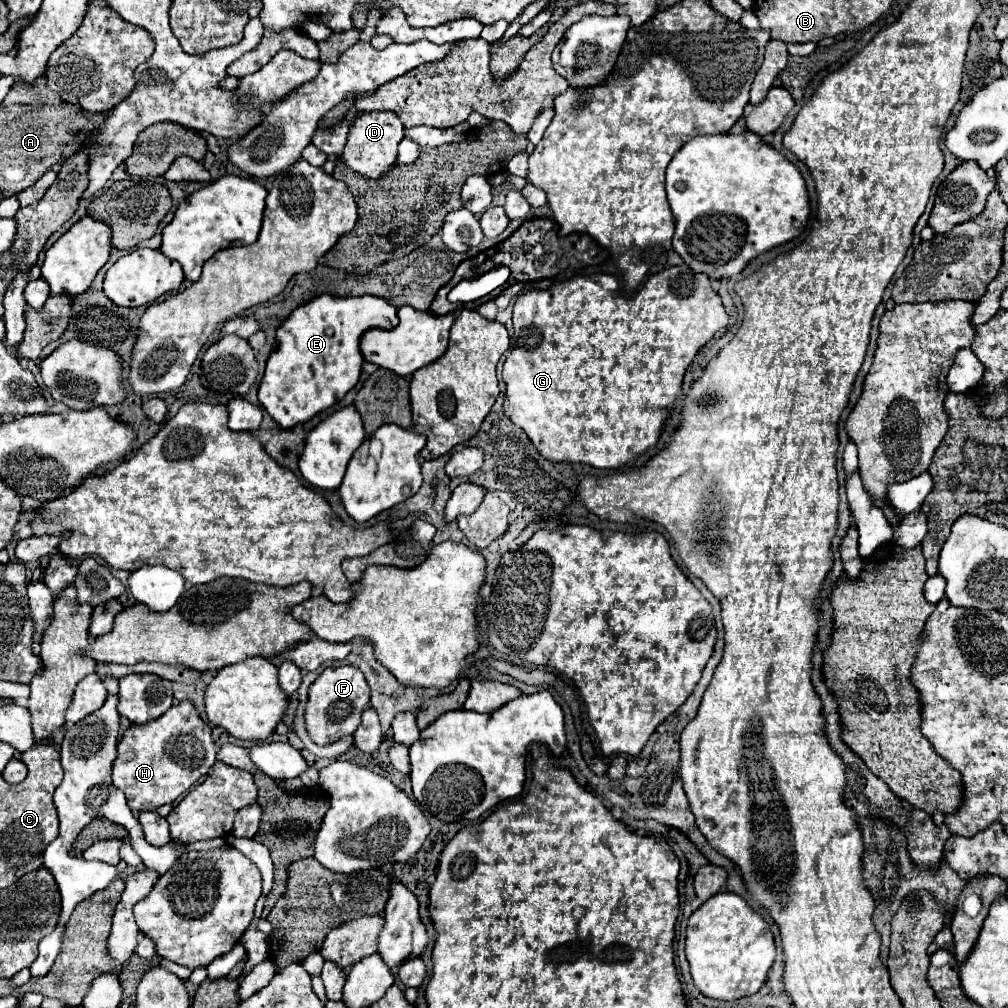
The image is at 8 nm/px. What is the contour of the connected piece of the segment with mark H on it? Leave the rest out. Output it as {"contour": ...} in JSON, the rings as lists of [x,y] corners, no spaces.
{"contour":[[[182,700],[170,706],[160,718],[146,724],[138,724],[138,726],[132,724],[126,730],[126,734],[118,744],[118,758],[114,762],[112,780],[114,780],[114,786],[126,794],[126,800],[132,812],[156,810],[162,804],[176,802],[184,792],[188,792],[194,784],[198,784],[200,778],[204,778],[208,770],[214,766],[214,762],[216,762],[216,746],[212,740],[210,726],[200,718],[192,700]]]}

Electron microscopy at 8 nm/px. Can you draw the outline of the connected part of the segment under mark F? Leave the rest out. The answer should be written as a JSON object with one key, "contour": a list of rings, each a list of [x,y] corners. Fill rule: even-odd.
{"contour":[[[356,666],[326,668],[310,686],[306,706],[306,730],[316,744],[332,744],[348,734],[354,734],[364,706],[370,700],[370,688],[364,674]]]}

